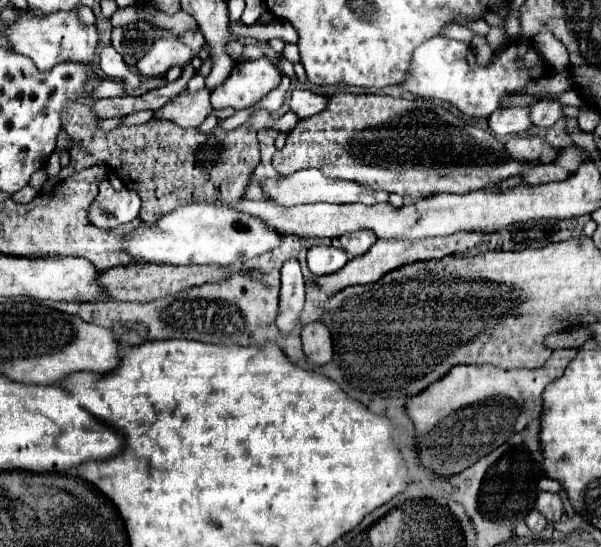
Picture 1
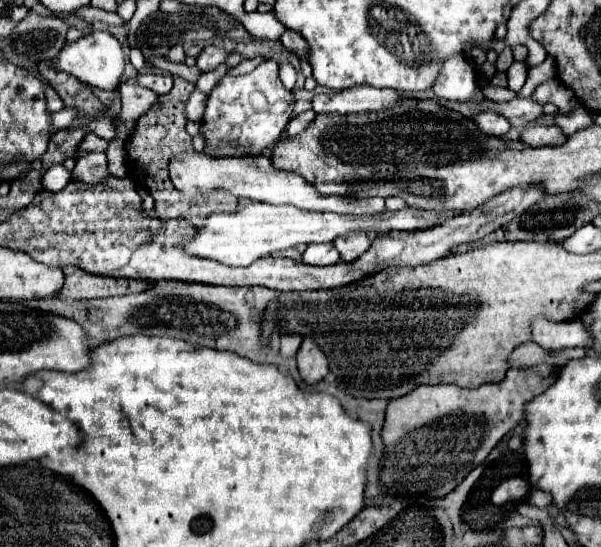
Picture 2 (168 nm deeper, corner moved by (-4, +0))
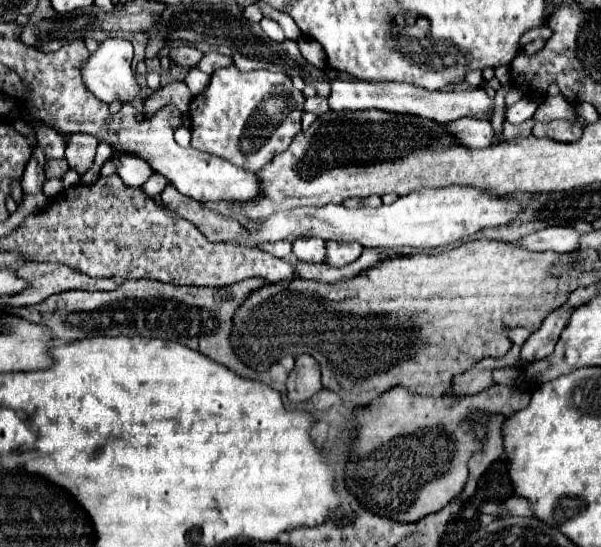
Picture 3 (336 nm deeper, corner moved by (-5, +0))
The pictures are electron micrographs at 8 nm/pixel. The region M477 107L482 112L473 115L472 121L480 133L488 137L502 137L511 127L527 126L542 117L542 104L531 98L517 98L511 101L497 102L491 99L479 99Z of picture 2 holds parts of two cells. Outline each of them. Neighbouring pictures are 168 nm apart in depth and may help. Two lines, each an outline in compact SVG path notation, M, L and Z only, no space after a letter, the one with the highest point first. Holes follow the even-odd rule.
M483 98L479 99L477 107L481 111L491 110L492 113L502 114L510 121L512 127L527 126L538 121L538 118L542 117L542 104L536 103L531 98L517 98L511 99L511 101L497 102L491 101L491 99Z
M491 110L483 111L473 115L472 121L478 126L480 133L488 137L502 137L512 127L510 121L502 114L492 113Z

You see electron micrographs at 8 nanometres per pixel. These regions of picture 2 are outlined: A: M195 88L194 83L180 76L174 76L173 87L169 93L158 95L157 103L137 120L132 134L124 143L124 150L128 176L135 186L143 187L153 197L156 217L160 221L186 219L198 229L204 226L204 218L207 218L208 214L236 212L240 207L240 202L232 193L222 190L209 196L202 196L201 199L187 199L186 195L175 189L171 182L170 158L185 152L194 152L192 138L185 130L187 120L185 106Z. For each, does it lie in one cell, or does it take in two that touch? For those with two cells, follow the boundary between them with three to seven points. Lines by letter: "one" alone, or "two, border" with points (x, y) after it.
A: one

